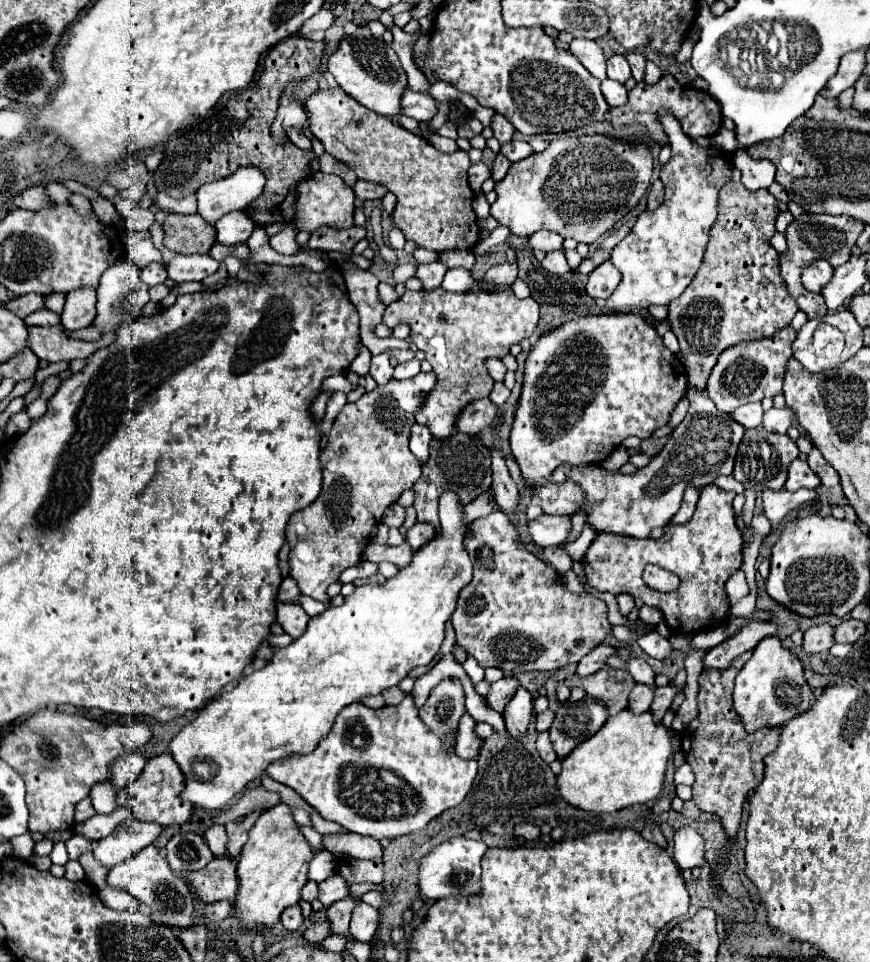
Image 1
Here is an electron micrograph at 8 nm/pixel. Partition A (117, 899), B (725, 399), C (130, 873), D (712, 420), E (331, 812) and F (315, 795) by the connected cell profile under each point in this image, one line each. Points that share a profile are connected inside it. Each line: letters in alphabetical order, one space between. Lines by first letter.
A
B
C
D
E F

